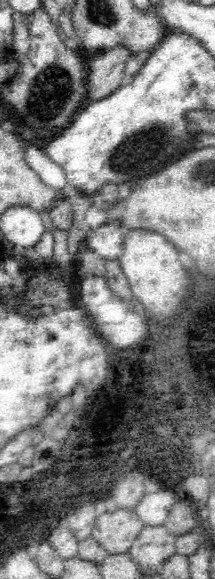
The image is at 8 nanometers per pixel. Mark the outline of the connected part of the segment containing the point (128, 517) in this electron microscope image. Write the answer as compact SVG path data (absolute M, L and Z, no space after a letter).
M134 509L98 513L92 537L110 554L126 553L145 525Z

